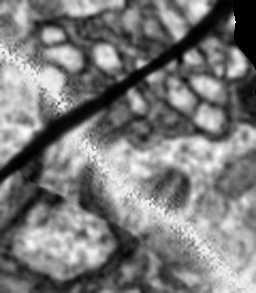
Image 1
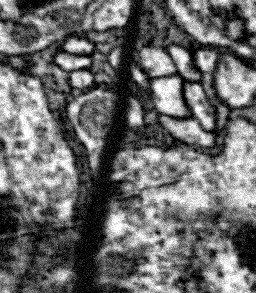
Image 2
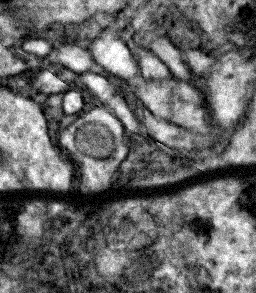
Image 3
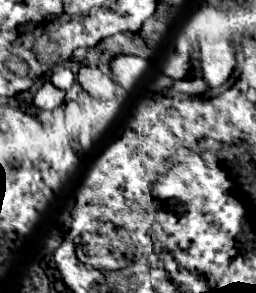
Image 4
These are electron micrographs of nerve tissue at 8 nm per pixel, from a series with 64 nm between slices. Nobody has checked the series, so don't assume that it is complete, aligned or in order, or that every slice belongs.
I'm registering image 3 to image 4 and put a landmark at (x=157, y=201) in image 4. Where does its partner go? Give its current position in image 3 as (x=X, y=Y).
(x=181, y=219)

